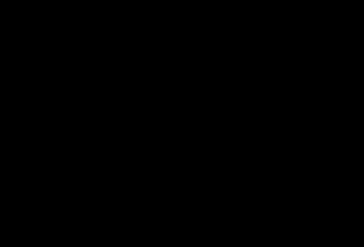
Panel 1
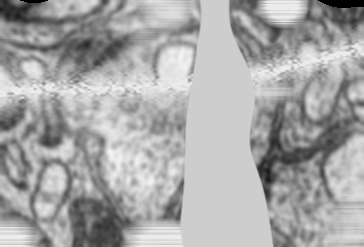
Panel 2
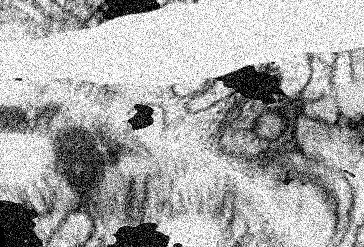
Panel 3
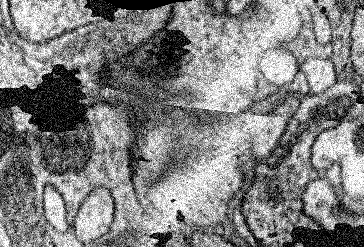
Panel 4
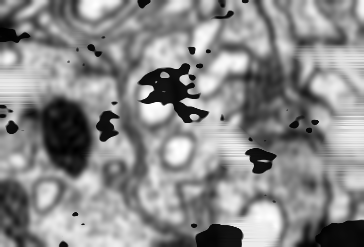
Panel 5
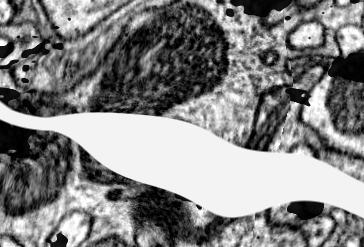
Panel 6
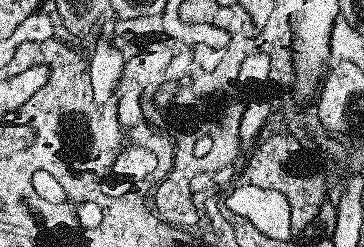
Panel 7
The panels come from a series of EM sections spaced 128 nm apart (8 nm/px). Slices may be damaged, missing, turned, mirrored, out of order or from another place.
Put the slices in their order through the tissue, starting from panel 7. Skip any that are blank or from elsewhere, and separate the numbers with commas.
7, 5, 3, 2, 4, 6

